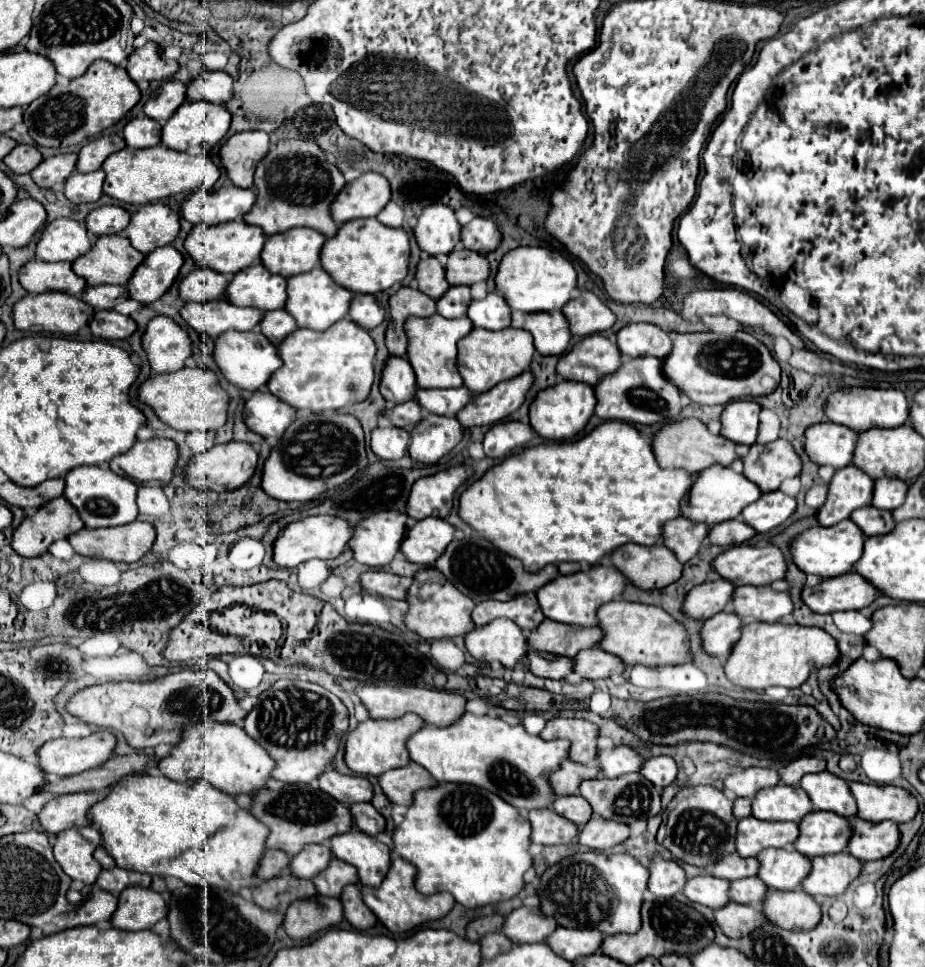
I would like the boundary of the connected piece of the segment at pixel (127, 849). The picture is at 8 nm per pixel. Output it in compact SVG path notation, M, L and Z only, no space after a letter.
M128 775L124 783L110 787L108 795L88 809L88 819L98 827L102 835L100 845L118 867L148 875L172 875L186 885L222 887L232 893L254 885L254 871L264 853L264 841L268 837L268 827L252 819L246 809L238 807L234 797L228 797L204 781L178 783L164 775Z

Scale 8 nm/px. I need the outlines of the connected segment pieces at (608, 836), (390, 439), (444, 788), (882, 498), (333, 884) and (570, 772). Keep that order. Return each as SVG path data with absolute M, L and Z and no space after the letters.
M592 817L586 825L578 829L578 843L588 849L610 849L628 839L628 827L610 819Z
M390 427L390 429L374 429L372 431L372 441L370 447L376 457L380 459L402 459L408 453L410 445L410 433L400 427Z
M438 783L430 789L418 789L414 793L412 805L404 815L404 821L392 831L392 851L416 867L416 889L424 895L448 891L456 903L468 909L512 899L524 887L522 875L532 865L528 845L528 819L520 817L518 811L496 793L468 783Z
M876 479L872 505L878 509L894 511L904 503L906 493L908 493L908 483L900 479Z
M336 857L330 859L330 865L320 871L312 883L316 885L316 889L322 893L322 895L328 895L328 897L338 897L342 887L344 885L350 885L350 883L358 883L358 875L356 875L356 867L348 865L346 861L340 861Z
M564 759L558 771L554 771L548 779L554 795L574 795L578 793L578 785L584 779L596 779L600 775L598 767L588 767L580 763L572 763L570 759Z

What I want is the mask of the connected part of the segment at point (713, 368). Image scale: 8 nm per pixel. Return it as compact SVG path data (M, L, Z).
M672 333L672 355L664 359L664 375L676 383L690 401L704 405L728 403L732 399L772 393L780 383L780 365L752 333Z

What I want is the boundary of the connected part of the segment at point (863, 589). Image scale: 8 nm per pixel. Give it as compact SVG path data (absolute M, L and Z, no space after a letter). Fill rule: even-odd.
M858 573L840 575L836 579L824 579L816 587L804 587L802 599L816 613L858 611L868 607L876 599L878 591Z

